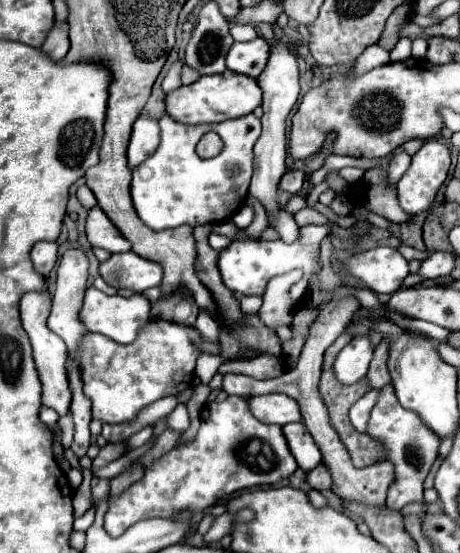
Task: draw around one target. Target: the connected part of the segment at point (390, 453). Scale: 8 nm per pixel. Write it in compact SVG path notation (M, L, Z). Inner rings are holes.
M386 385L380 389L380 399L376 401L376 405L372 409L372 417L368 421L366 435L370 435L374 441L378 441L382 445L382 451L384 451L382 459L390 461L394 465L394 481L388 489L388 507L394 511L400 511L408 503L422 503L426 515L442 513L442 507L438 501L428 503L428 501L424 501L424 495L422 495L424 479L426 479L434 459L438 457L440 439L438 439L438 435L434 435L434 431L430 431L430 429L426 429L426 425L422 425L422 419L414 411L400 407L392 385Z

